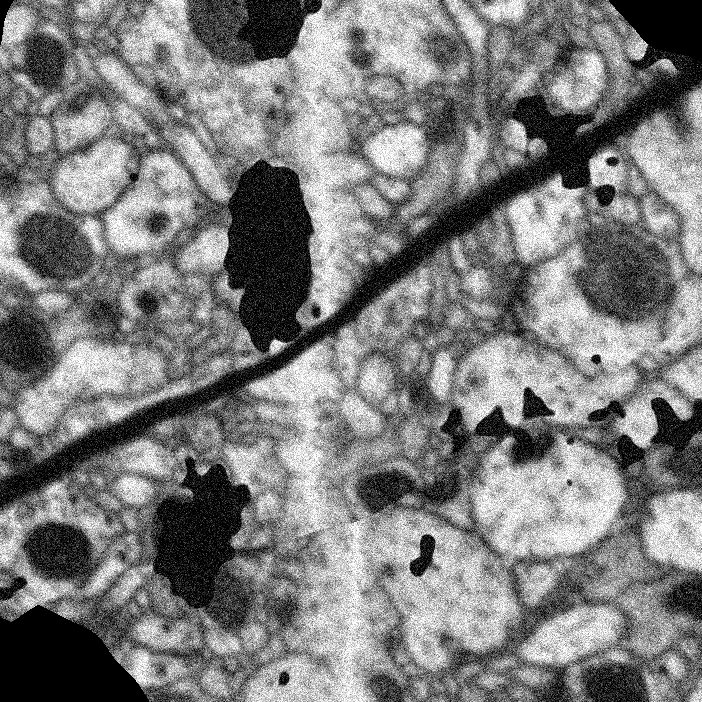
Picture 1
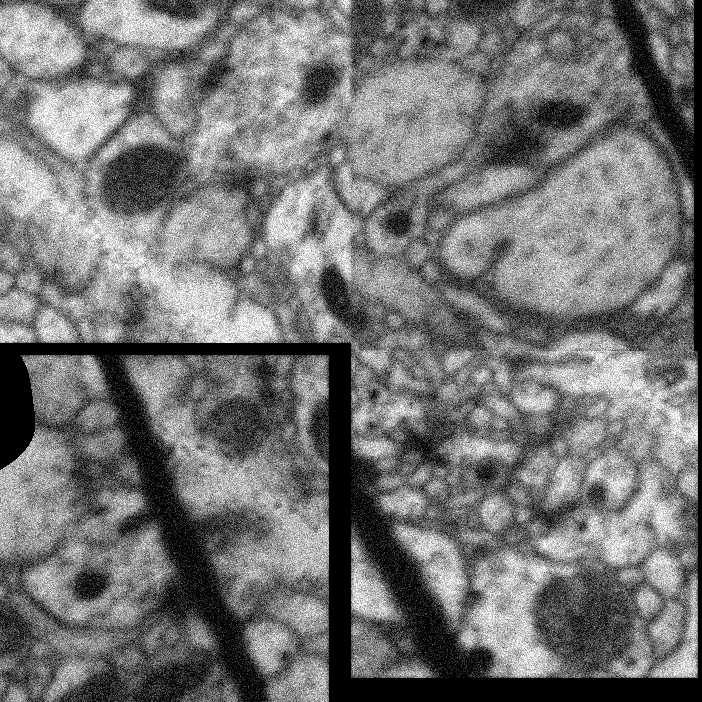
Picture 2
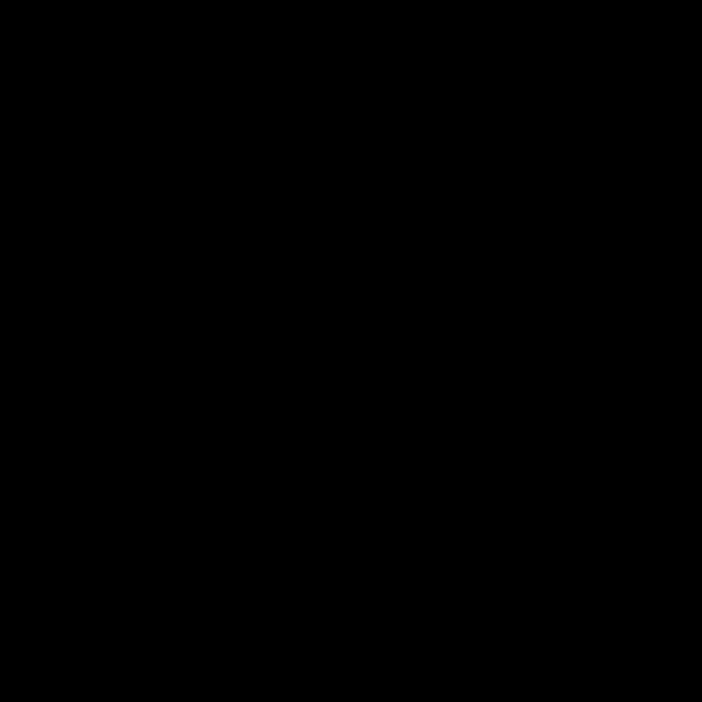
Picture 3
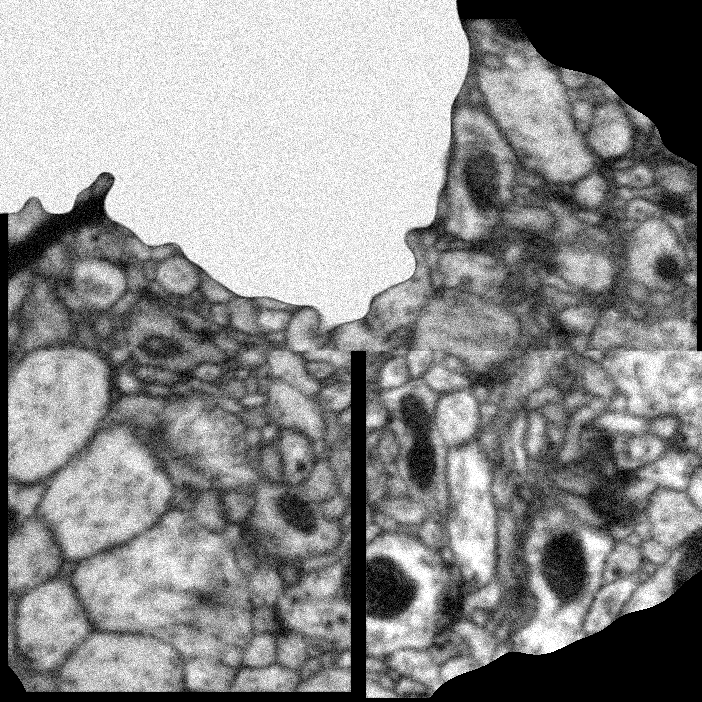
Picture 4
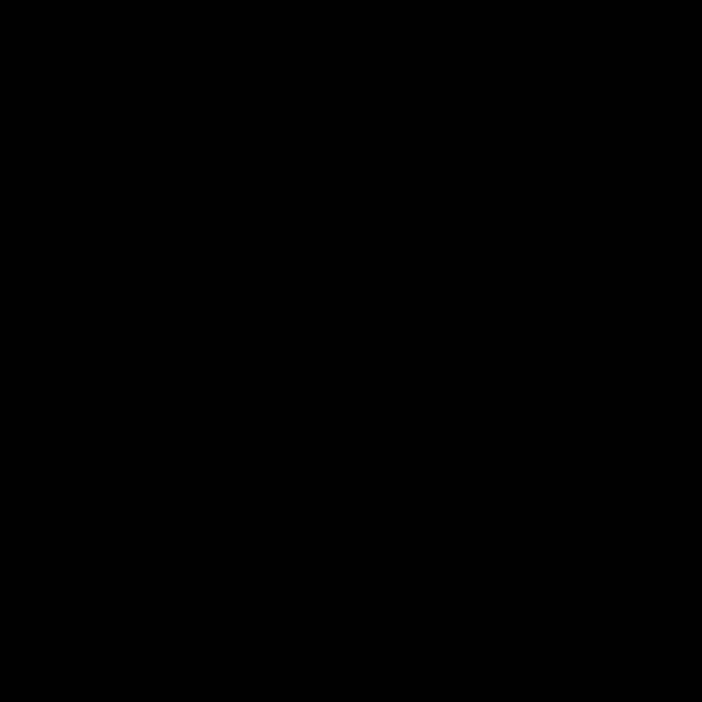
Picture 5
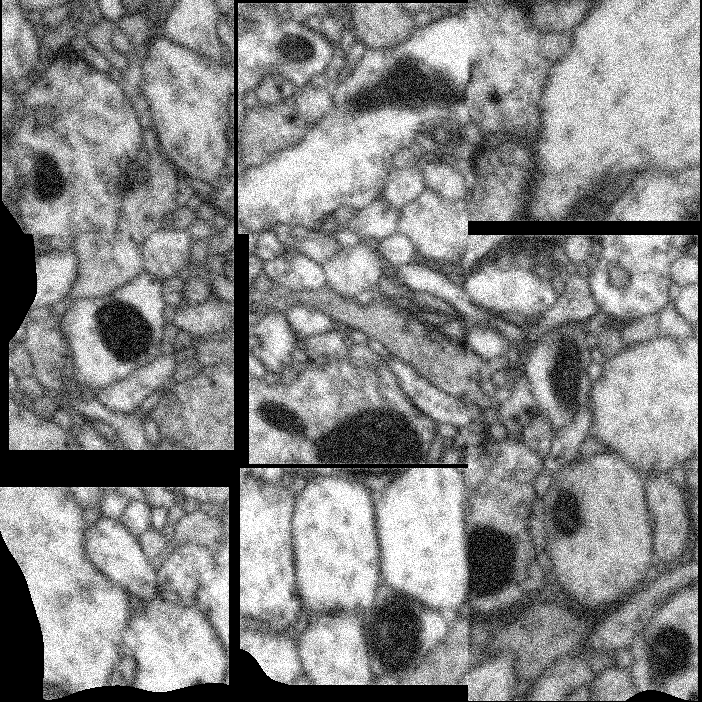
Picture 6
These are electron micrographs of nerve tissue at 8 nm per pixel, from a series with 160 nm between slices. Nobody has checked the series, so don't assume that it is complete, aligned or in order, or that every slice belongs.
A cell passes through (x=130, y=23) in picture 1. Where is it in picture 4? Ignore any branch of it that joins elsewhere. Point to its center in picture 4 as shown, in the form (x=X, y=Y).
(x=685, y=363)

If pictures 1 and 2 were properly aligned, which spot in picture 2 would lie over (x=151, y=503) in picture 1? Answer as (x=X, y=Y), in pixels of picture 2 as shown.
(x=186, y=622)

